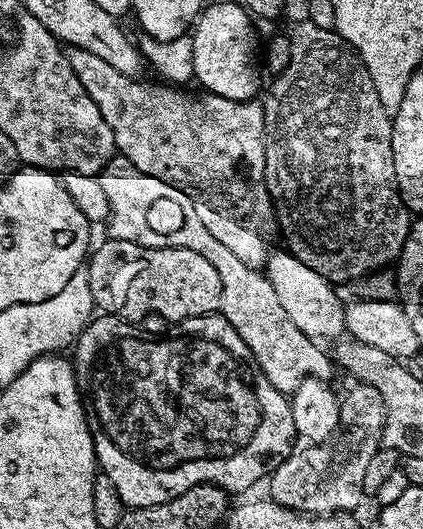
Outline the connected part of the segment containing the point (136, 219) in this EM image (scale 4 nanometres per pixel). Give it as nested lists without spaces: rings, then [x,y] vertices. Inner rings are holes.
[[[120,159],[109,161],[98,174],[100,187],[108,200],[108,220],[106,228],[118,241],[133,241],[144,245],[147,249],[189,249],[198,251],[202,259],[210,259],[214,263],[214,271],[218,271],[218,279],[222,279],[222,299],[219,312],[231,327],[238,331],[242,342],[246,343],[252,353],[253,362],[264,373],[268,382],[280,393],[291,395],[298,383],[306,377],[315,377],[327,382],[334,370],[333,360],[323,353],[321,346],[311,341],[294,323],[290,323],[290,315],[282,311],[282,303],[278,303],[278,295],[274,295],[274,287],[267,276],[257,269],[251,269],[234,251],[222,247],[206,227],[202,227],[202,219],[194,211],[191,200],[185,190],[168,185],[162,179],[146,175]],[[157,199],[170,199],[182,210],[182,227],[174,235],[158,235],[150,231],[150,223],[146,223],[146,211],[150,211]]]

